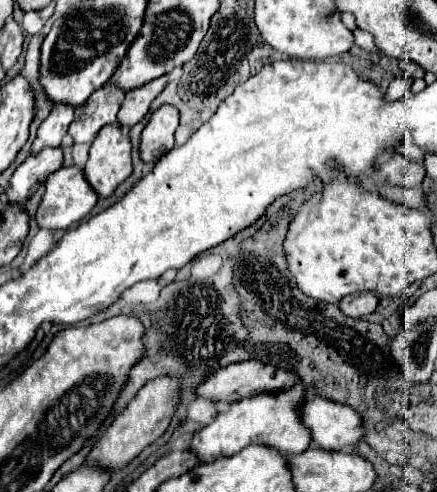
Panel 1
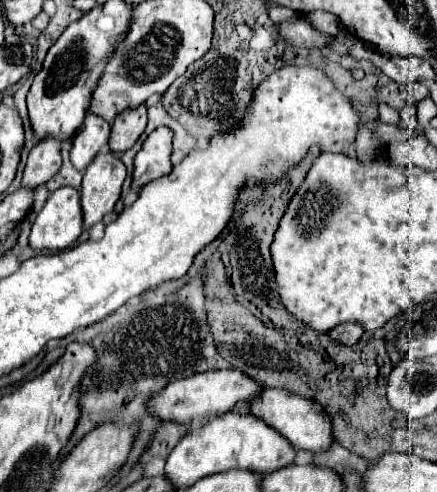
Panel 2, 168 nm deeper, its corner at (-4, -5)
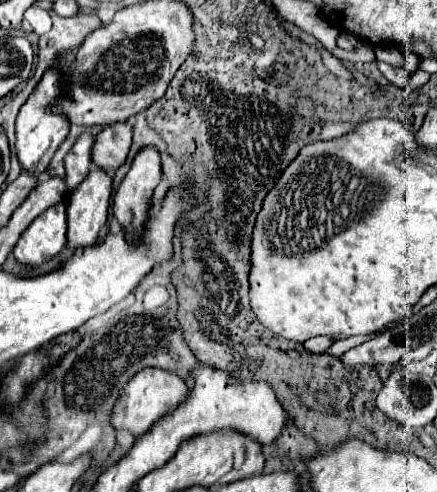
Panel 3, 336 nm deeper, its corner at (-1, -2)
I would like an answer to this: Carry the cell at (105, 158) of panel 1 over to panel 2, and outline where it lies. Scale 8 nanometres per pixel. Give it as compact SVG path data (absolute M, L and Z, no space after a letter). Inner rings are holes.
M103 151L83 173L81 205L85 227L93 227L107 213L113 211L121 197L121 187L127 177L127 169L117 153Z

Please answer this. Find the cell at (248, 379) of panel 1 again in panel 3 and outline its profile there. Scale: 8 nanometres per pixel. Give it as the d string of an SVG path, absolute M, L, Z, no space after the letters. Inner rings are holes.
M156 368L140 370L140 374L130 378L128 386L124 386L124 390L118 394L118 400L114 402L114 408L112 408L110 424L114 426L114 430L128 430L132 432L132 436L138 438L148 428L152 428L152 424L158 422L164 414L174 410L174 406L184 402L186 394L188 394L188 388L184 380L178 378L176 374L168 374Z

